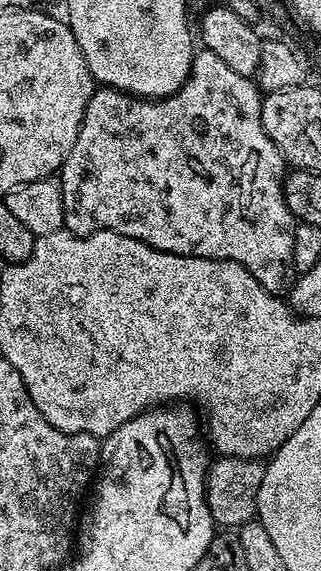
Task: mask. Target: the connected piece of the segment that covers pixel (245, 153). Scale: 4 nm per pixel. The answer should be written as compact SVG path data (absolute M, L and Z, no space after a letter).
M206 50L196 51L191 59L191 73L181 86L181 90L161 100L144 100L141 96L131 96L127 92L118 92L115 88L96 87L85 106L77 142L73 142L73 150L69 150L61 175L58 177L63 191L63 228L75 236L88 236L94 232L125 234L129 238L137 238L153 246L158 252L168 252L178 256L232 260L245 266L245 270L249 270L249 274L253 274L253 278L257 278L257 282L261 282L261 286L267 292L286 293L297 276L293 266L293 234L297 221L289 206L285 206L283 197L285 161L275 143L269 138L269 134L265 134L261 126L262 105L261 89L252 77L237 74L237 70L225 66L225 62L217 58L217 54Z

